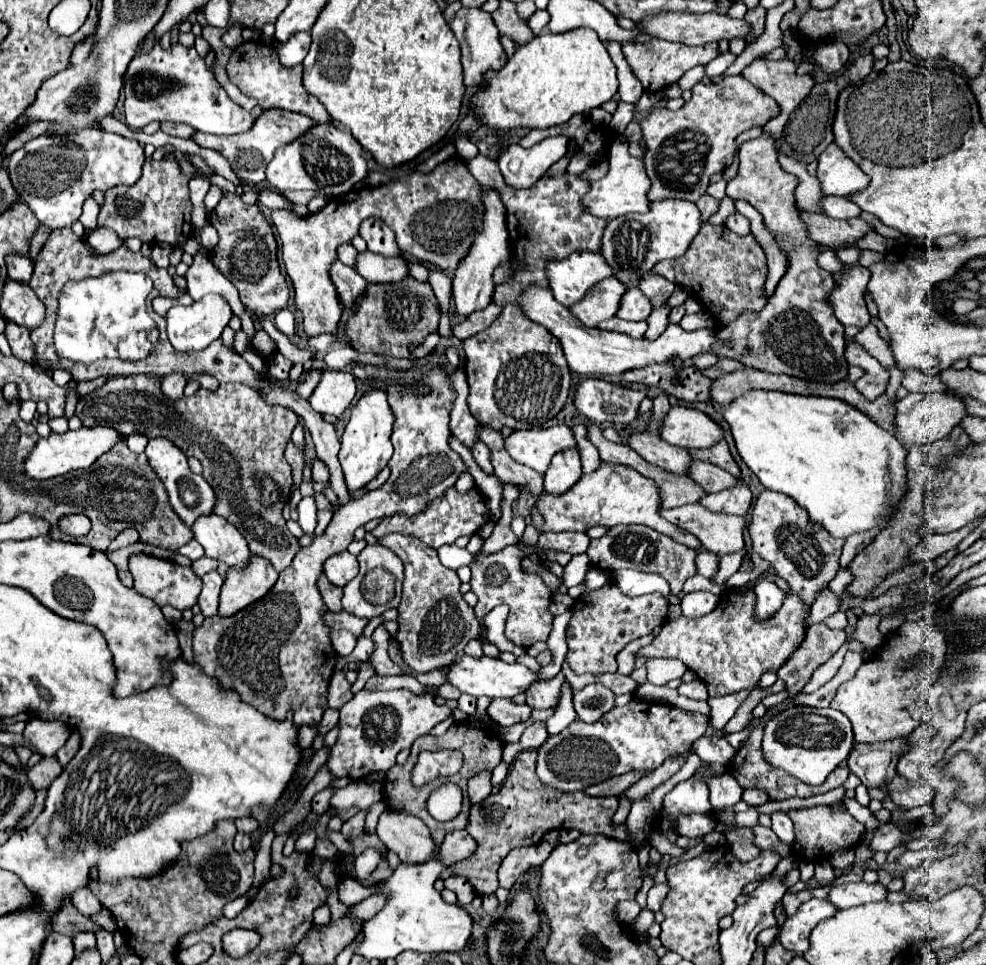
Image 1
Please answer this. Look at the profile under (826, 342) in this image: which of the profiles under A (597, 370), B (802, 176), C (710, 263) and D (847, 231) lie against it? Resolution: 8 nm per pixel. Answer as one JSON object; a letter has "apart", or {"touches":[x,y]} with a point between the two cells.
{"A":{"touches":[715,340]},"B":{"touches":[791,175]},"C":{"touches":[744,311]},"D":{"touches":[805,229]}}

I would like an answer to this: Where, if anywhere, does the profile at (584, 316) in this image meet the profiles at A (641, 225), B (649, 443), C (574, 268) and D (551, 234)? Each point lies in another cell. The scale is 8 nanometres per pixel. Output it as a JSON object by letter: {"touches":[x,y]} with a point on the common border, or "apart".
{"A":{"touches":[619,281]},"B":"apart","C":{"touches":[588,289]},"D":"apart"}

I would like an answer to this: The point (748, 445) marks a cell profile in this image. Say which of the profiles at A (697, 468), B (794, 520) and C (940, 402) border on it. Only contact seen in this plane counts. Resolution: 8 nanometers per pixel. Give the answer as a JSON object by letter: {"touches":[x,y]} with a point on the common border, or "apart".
{"A":"apart","B":{"touches":[806,512]},"C":{"touches":[899,441]}}

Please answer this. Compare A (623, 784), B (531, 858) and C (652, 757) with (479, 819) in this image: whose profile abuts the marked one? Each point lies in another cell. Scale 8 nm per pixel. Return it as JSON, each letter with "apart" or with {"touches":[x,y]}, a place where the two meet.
{"A":{"touches":[599,796]},"B":{"touches":[509,852]},"C":{"touches":[551,785]}}

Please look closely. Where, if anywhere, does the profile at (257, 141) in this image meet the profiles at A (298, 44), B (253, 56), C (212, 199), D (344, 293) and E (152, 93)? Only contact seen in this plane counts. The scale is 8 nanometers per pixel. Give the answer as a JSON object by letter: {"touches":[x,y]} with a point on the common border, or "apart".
{"A":"apart","B":{"touches":[289,110]},"C":"apart","D":"apart","E":{"touches":[229,135]}}

